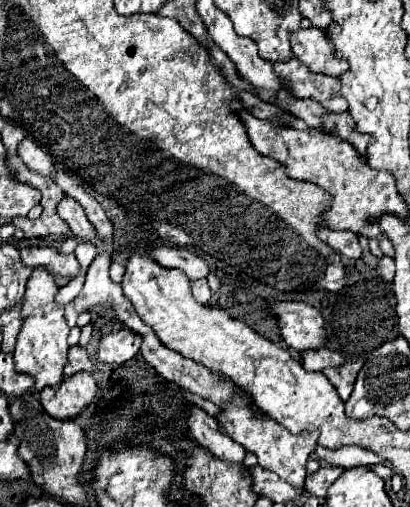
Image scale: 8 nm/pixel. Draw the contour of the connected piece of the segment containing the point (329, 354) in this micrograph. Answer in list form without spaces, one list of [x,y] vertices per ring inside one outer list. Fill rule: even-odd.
[[[327,347],[311,349],[301,353],[301,363],[307,371],[323,371],[325,367],[337,367],[343,363],[343,357]]]

